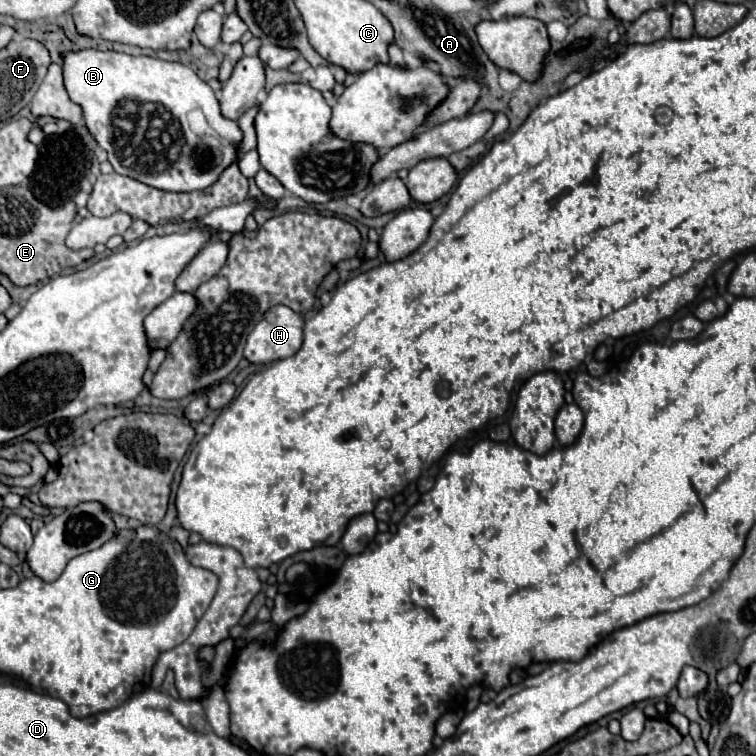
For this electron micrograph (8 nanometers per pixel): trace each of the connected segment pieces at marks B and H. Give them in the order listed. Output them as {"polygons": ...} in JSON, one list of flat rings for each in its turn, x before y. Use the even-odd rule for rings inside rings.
{"polygons":[[[93,48,63,52,63,82,71,100,83,110,87,130,109,154,107,160,117,174,135,178,159,190,193,192,211,186,235,160,235,146,241,140,237,122,221,116,219,102,211,86,181,62],[125,102,149,102,163,108,163,112,157,114,159,130,151,128,147,130,147,140,131,144,143,152,123,154,115,146,115,130,111,120,115,108]],[[273,306,253,328,245,344,251,364,269,364,293,356,303,344,303,318,287,306]]]}

